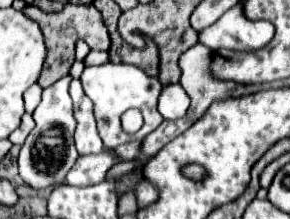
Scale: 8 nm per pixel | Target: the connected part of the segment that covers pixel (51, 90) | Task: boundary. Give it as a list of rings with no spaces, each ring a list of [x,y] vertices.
[[[64,76],[56,80],[52,86],[44,88],[42,92],[42,102],[34,110],[34,120],[36,128],[28,134],[26,142],[22,144],[20,156],[18,156],[18,168],[20,176],[26,184],[34,188],[46,188],[46,186],[56,186],[62,184],[68,170],[74,166],[78,152],[74,148],[74,108],[72,108],[72,98],[68,94],[72,76]]]

